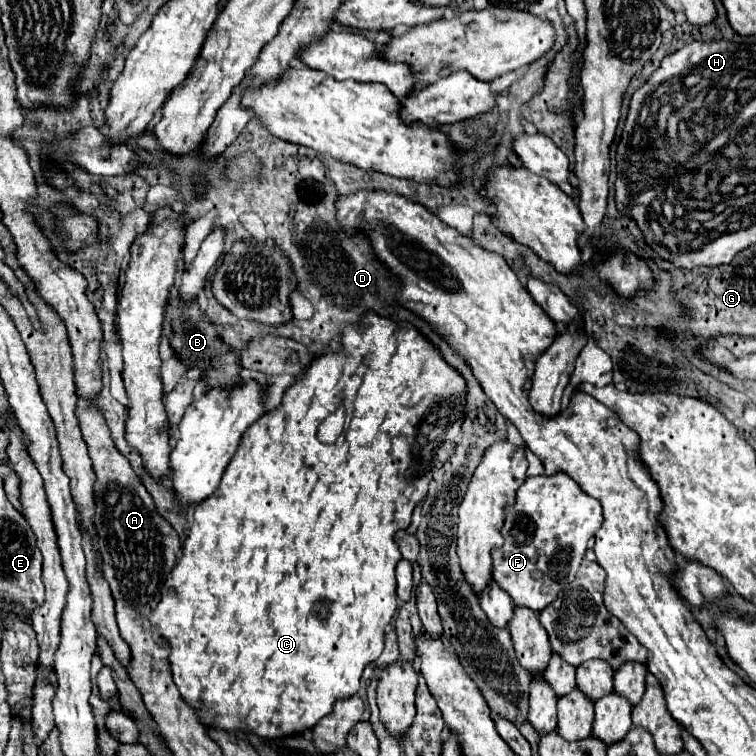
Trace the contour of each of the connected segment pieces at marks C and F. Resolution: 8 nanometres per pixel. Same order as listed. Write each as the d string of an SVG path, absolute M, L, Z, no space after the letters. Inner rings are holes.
M365 314L361 324L347 326L343 330L341 346L343 352L339 354L325 352L315 358L313 366L309 366L309 370L305 370L305 374L301 374L301 378L297 378L293 386L285 390L281 406L273 412L267 412L265 416L263 386L251 380L237 390L209 390L197 402L189 404L183 420L179 422L177 444L169 456L169 478L173 482L175 502L181 508L189 508L199 502L201 504L195 508L195 522L187 540L183 542L181 558L165 582L163 598L151 614L151 632L155 638L165 640L169 646L169 662L175 676L175 686L179 688L181 698L187 702L187 706L195 710L197 720L207 728L225 730L235 736L251 732L263 740L303 734L305 730L311 730L323 716L331 714L337 700L347 700L357 694L365 666L375 662L383 652L385 626L391 622L397 610L395 566L401 560L401 554L393 542L393 536L397 530L405 530L411 524L413 508L427 496L429 482L433 480L433 468L445 464L449 454L455 450L457 438L461 436L461 418L465 412L465 380L411 324L395 324L391 320L383 320L381 316ZM339 406L343 406L347 414L345 430L335 444L321 444L317 440L317 426Z
M567 474L555 476L535 476L525 478L525 482L517 490L515 506L507 510L505 524L501 534L505 538L503 546L493 552L493 580L505 590L515 606L531 608L533 612L541 612L549 604L555 602L557 594L573 582L579 564L585 556L587 542L595 536L601 526L601 504L595 498L589 498L585 492L577 488L577 484Z

